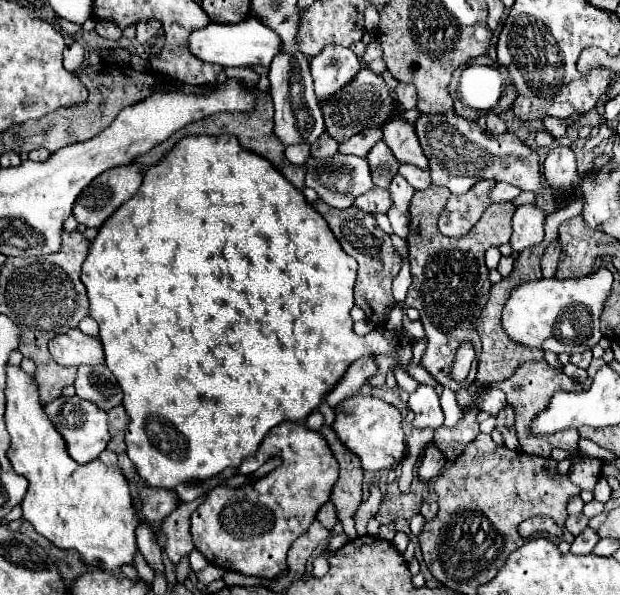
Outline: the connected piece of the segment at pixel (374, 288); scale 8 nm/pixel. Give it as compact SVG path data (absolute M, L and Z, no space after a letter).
M319 199L319 201L313 203L313 207L329 223L329 227L335 233L335 237L337 237L339 245L343 247L343 251L349 253L359 263L357 283L355 283L355 305L359 305L365 311L365 315L367 315L367 319L371 323L381 321L385 317L387 305L393 303L391 281L401 269L401 257L397 255L389 235L379 229L379 225L375 223L373 215L365 215L355 205L349 211L333 211L333 207L329 207L327 203L323 203Z

